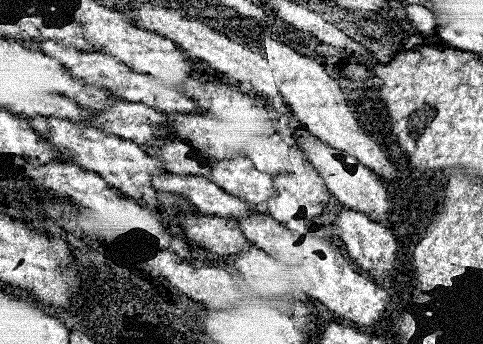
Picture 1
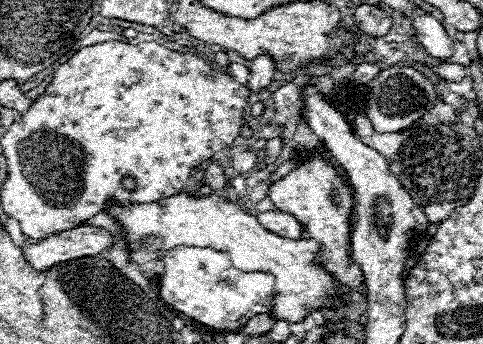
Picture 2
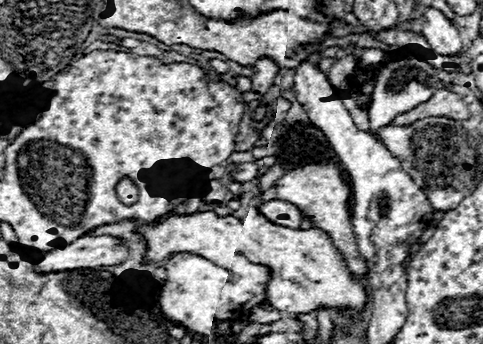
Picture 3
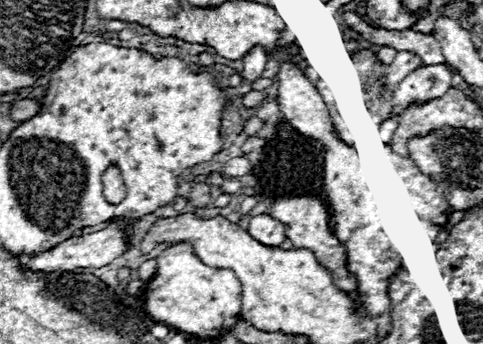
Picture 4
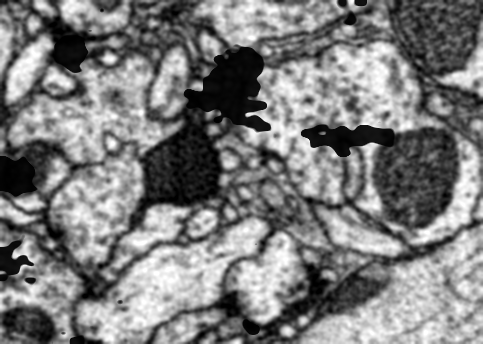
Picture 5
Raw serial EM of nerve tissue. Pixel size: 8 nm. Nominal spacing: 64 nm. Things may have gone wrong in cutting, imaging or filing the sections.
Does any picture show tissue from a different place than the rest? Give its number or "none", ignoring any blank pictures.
1

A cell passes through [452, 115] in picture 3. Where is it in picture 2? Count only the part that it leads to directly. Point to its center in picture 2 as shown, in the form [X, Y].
[442, 113]

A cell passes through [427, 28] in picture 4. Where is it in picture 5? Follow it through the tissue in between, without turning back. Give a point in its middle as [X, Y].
[39, 4]

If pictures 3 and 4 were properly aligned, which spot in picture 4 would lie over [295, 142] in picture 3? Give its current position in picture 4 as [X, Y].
[284, 157]

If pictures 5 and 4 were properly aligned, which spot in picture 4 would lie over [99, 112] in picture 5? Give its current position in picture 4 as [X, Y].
[395, 106]

